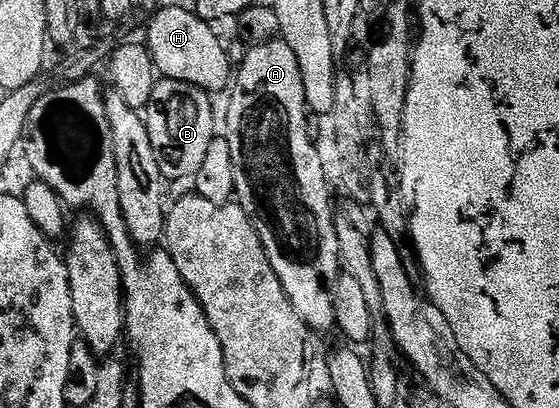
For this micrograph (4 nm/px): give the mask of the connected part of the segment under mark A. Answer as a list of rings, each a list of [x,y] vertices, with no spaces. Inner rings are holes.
[[[281,37],[272,39],[270,43],[250,46],[246,51],[249,52],[241,63],[238,75],[237,72],[235,75],[239,91],[231,97],[225,123],[223,119],[223,129],[225,127],[227,131],[225,138],[234,147],[231,159],[235,169],[235,199],[255,225],[271,267],[306,328],[314,332],[332,332],[337,326],[333,289],[340,280],[342,259],[336,216],[331,207],[331,183],[324,173],[322,150],[316,140],[314,143],[309,131],[309,110],[299,57]]]

